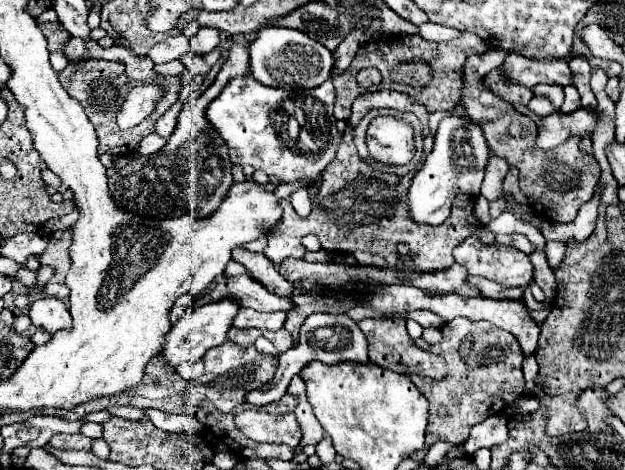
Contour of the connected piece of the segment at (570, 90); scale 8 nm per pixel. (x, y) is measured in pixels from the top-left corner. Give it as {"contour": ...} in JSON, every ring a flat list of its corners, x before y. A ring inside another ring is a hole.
{"contour":[[567,85,567,87,565,87,565,101,563,101,563,105,561,105,561,111,563,111,563,113,571,113,571,111,575,111,575,109,579,109,579,107,581,107,581,99,579,99,577,89,575,89,573,85]]}

